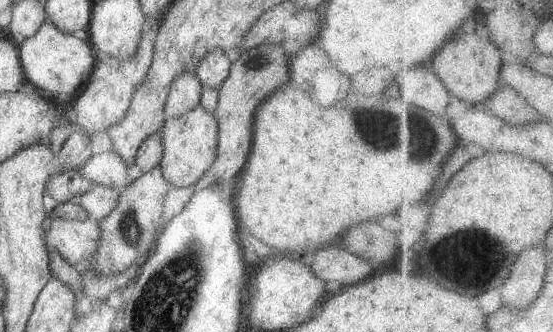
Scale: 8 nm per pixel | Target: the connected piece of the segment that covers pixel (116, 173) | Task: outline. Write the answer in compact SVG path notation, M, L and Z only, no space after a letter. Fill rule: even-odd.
M105 152L91 155L85 164L76 168L76 171L93 184L121 191L132 182L128 169L119 155L114 152Z

